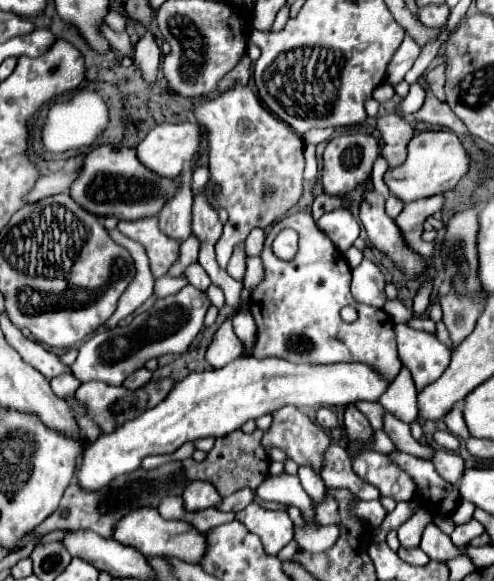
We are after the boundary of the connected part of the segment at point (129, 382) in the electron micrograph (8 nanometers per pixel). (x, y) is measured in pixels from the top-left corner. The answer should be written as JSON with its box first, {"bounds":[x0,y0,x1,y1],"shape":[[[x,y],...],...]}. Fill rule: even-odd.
{"bounds":[122,367,152,391],"shape":[[[142,367],[142,369],[134,371],[130,377],[126,377],[126,381],[122,383],[122,387],[130,389],[130,391],[140,389],[140,387],[144,387],[144,385],[150,381],[150,377],[152,377],[152,373],[150,373],[146,367]]]}

